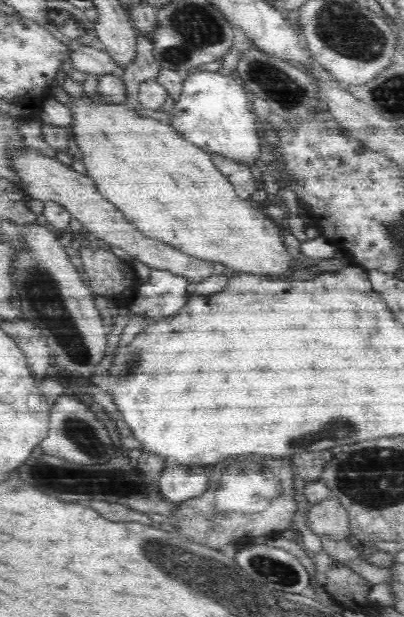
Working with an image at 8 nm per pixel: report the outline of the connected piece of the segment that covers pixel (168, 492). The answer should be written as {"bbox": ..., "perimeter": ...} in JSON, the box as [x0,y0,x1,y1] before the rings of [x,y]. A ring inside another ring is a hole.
{"bbox":[157,465,206,504],"perimeter":[[[172,465],[161,472],[157,482],[158,493],[162,495],[162,499],[179,504],[206,491],[206,467]]]}

